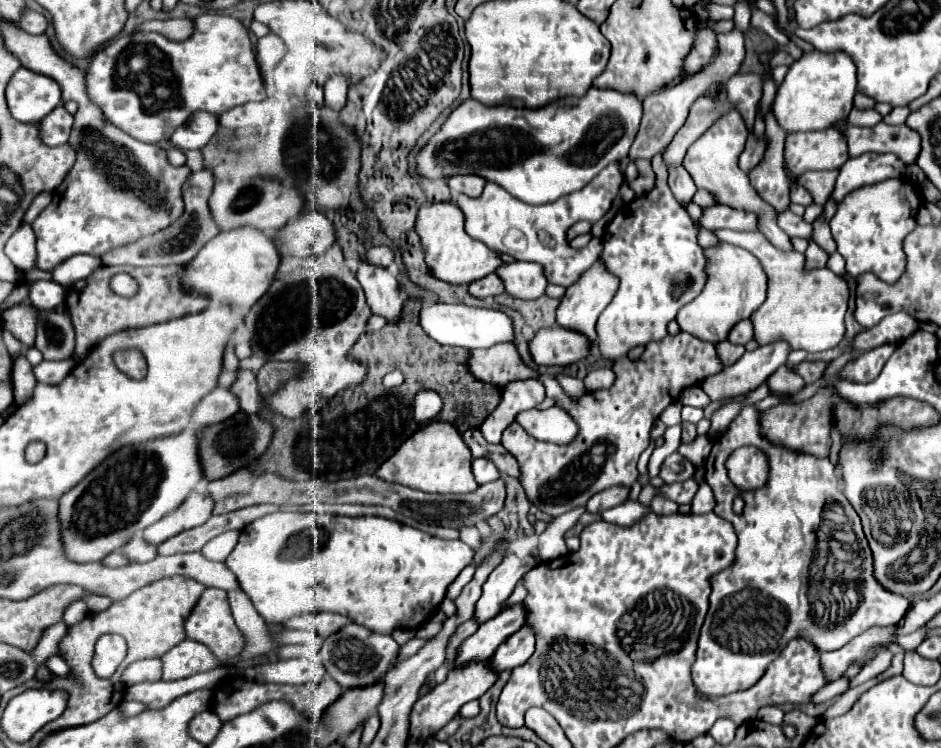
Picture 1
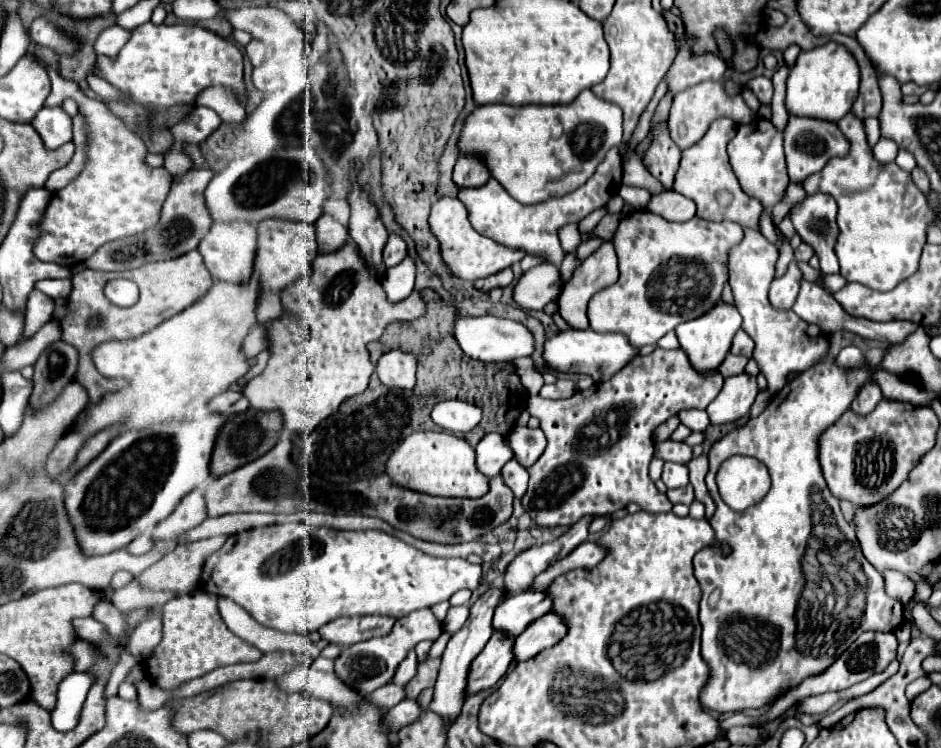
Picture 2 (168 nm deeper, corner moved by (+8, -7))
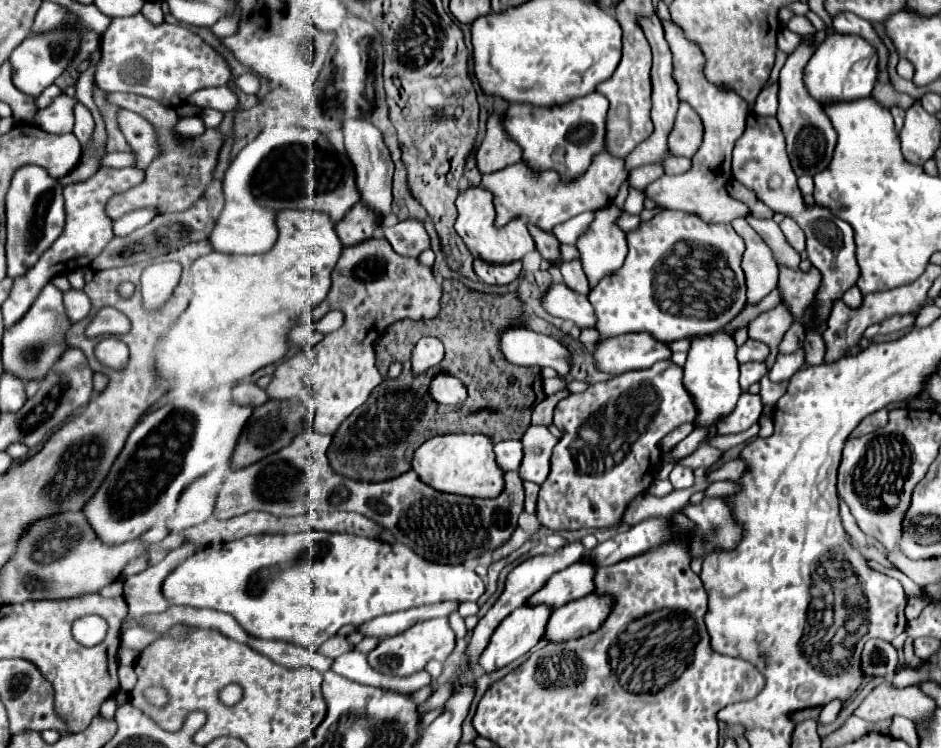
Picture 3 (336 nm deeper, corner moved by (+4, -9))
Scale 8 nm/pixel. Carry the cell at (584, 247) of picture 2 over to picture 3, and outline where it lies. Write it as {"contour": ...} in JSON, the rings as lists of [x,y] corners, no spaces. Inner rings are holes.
{"contour":[[[572,259],[572,261],[564,261],[562,265],[560,265],[560,275],[562,275],[562,281],[570,287],[570,289],[574,289],[574,291],[578,291],[578,293],[582,293],[582,295],[588,295],[588,279],[584,277],[584,273],[582,273],[582,263],[580,263],[580,259]]]}

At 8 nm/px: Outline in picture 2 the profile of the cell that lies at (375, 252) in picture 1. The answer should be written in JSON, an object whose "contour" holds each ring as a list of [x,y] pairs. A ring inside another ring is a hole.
{"contour":[[[390,235],[384,247],[384,265],[394,267],[408,255],[408,243],[400,235]]]}

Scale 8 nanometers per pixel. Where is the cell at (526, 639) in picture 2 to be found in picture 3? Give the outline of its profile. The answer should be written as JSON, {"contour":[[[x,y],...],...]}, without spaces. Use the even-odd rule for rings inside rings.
{"contour":[[[594,593],[570,601],[568,605],[556,609],[550,615],[544,639],[548,643],[562,643],[596,631],[604,621],[604,615],[608,615],[610,605],[612,605],[610,597],[598,597]]]}

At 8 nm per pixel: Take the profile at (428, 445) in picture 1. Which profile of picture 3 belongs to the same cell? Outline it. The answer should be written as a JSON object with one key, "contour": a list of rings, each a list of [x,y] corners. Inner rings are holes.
{"contour":[[[438,435],[424,441],[412,459],[412,469],[432,489],[466,497],[498,497],[504,489],[502,469],[494,461],[492,439],[486,435]]]}

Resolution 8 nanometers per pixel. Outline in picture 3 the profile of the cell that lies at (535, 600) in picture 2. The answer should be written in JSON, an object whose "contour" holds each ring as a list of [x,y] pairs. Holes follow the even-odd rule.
{"contour":[[[584,557],[582,561],[570,565],[568,569],[552,575],[542,589],[538,589],[534,595],[528,597],[526,605],[528,607],[548,605],[550,609],[558,609],[568,601],[574,601],[592,593],[594,591],[592,577],[594,577],[594,567]]]}

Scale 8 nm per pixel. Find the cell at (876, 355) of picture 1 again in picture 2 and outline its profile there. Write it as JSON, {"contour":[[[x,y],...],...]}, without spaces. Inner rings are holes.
{"contour":[[[866,383],[860,391],[860,395],[856,397],[856,401],[852,403],[852,411],[856,415],[868,415],[876,409],[878,401],[882,399],[882,393],[880,393],[880,387],[876,383]]]}

